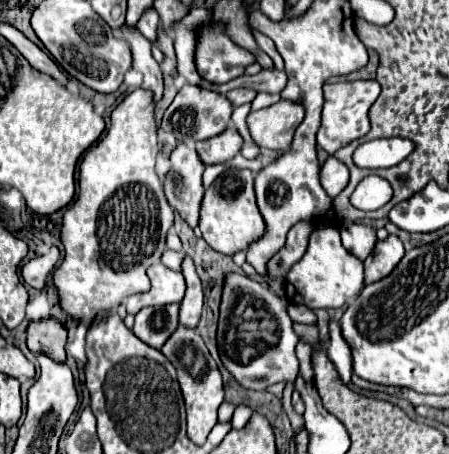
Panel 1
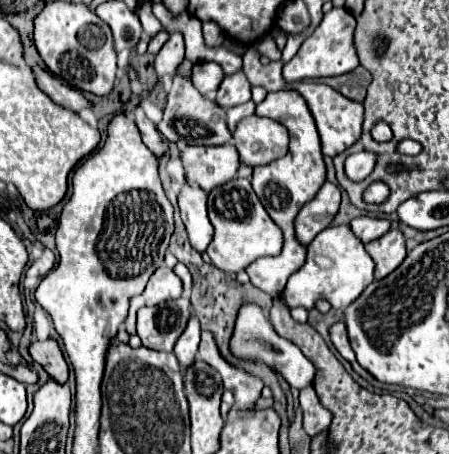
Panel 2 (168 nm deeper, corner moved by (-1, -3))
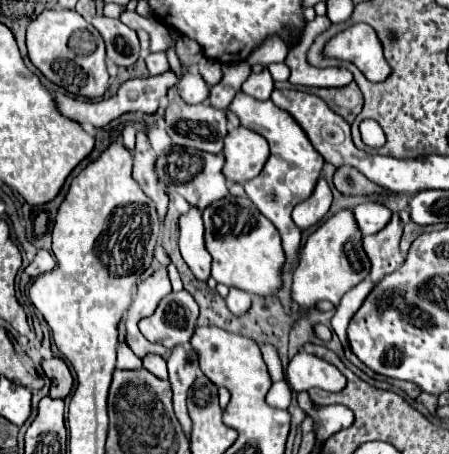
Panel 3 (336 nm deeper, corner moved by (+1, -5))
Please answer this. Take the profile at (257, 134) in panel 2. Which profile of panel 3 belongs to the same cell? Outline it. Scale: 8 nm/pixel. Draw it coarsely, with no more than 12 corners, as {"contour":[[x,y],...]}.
{"contour":[[237,127],[225,137],[227,179],[261,173],[269,141]]}

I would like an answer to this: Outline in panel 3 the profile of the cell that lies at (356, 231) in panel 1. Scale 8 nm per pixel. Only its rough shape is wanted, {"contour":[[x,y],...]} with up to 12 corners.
{"contour":[[363,203],[353,217],[363,235],[389,223],[391,211],[379,203]]}

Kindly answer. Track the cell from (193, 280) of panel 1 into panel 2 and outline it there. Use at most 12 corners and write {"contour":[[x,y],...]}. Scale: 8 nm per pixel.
{"contour":[[191,319],[177,339],[175,355],[181,371],[195,363],[199,321]]}

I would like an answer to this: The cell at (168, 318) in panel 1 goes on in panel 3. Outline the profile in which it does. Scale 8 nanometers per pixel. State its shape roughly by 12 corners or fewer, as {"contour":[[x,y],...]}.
{"contour":[[187,291],[169,293],[139,321],[147,341],[189,343],[199,307]]}

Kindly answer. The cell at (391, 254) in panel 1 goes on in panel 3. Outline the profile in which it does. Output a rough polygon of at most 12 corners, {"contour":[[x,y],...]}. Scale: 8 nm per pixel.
{"contour":[[393,213],[385,229],[363,237],[378,283],[405,259],[399,251],[401,221]]}

